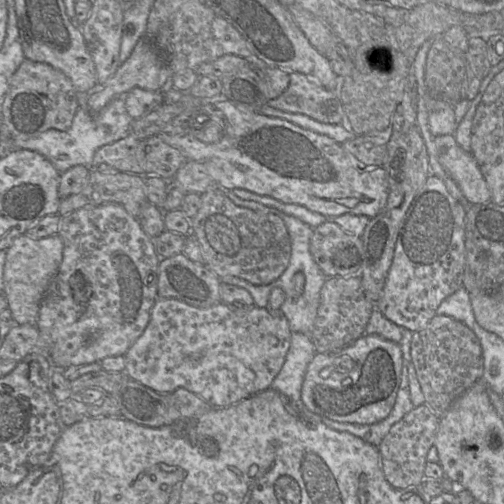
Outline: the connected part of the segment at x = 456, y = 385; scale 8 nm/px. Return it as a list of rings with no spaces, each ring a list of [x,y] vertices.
[[[435,315],[427,326],[413,332],[411,362],[425,398],[425,404],[441,419],[452,403],[483,376],[480,340],[462,322],[446,315]]]

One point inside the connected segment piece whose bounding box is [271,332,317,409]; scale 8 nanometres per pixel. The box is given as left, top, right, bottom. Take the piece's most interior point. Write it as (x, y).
(289, 381)

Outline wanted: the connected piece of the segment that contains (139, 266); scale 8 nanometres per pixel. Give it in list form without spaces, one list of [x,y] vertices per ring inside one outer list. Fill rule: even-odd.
[[[108,203],[94,207],[82,207],[61,217],[58,235],[63,241],[63,260],[58,273],[50,283],[41,303],[36,326],[48,346],[49,359],[54,366],[68,368],[70,366],[80,367],[94,362],[100,363],[108,357],[124,356],[148,326],[151,310],[158,298],[158,276],[161,258],[156,252],[154,241],[144,232],[138,219],[129,214],[127,210],[118,203]],[[77,272],[81,273],[87,283],[91,286],[92,294],[85,304],[79,304],[75,301],[69,285],[69,279]]]

